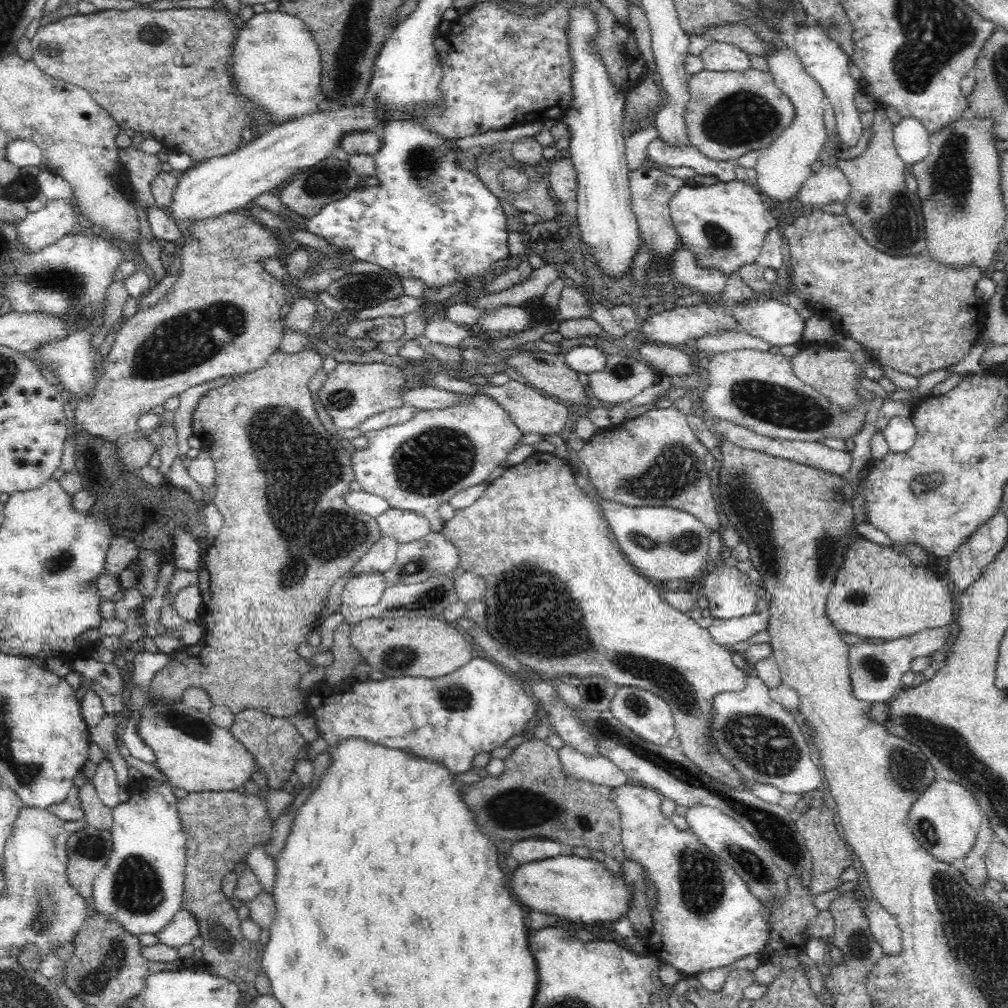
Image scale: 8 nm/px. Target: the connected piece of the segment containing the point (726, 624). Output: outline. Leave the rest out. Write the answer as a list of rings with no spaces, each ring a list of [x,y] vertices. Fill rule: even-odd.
[[[768,612],[750,613],[748,616],[733,619],[713,619],[712,624],[706,629],[718,645],[731,649],[734,644],[744,642],[752,634],[765,630],[766,626],[768,626]]]

